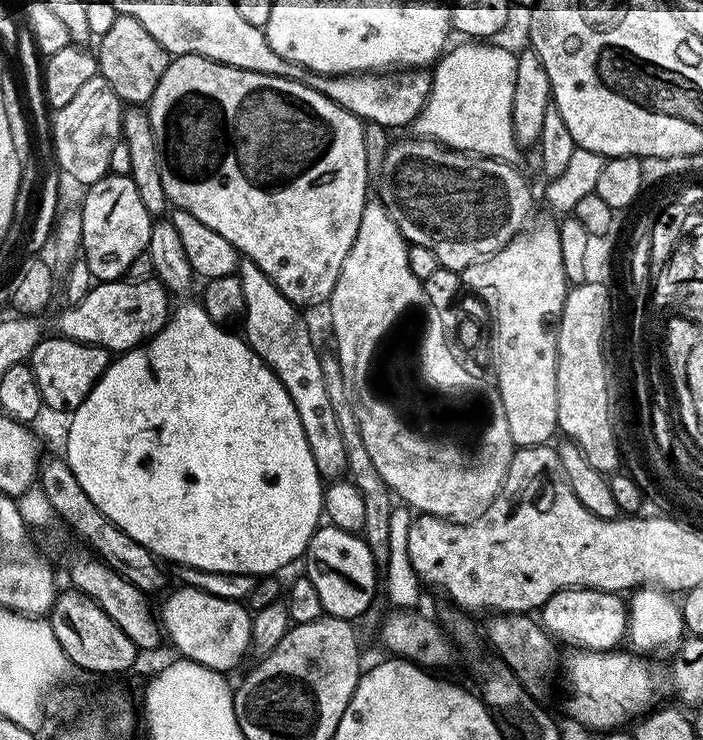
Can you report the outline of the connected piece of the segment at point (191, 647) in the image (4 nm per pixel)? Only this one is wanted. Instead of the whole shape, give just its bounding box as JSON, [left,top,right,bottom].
[158,586,253,674]

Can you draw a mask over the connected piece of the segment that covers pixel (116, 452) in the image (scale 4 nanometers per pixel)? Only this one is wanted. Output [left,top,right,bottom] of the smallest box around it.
[64,299,325,578]

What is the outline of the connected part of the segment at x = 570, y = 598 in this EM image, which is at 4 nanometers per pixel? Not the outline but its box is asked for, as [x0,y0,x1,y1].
[538,588,628,652]

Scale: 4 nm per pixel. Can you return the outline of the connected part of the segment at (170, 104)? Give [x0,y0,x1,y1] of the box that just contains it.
[146,56,370,306]

